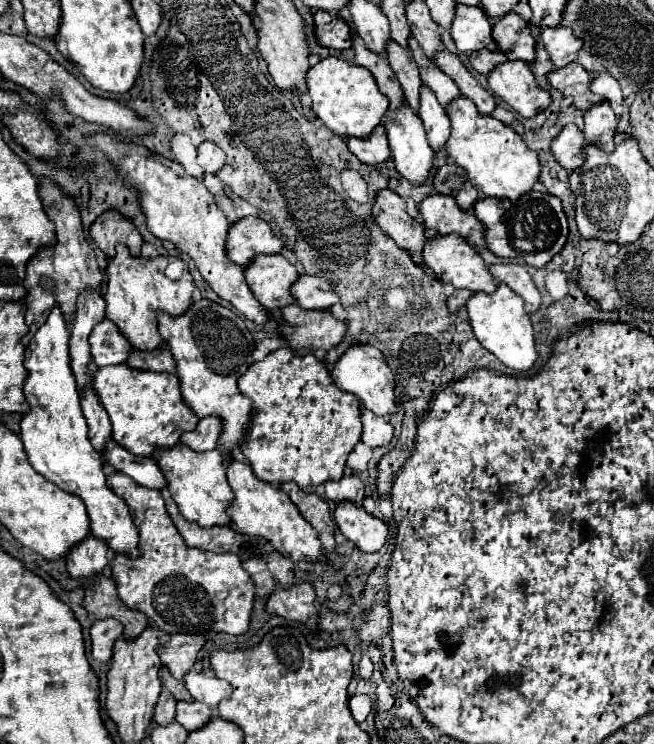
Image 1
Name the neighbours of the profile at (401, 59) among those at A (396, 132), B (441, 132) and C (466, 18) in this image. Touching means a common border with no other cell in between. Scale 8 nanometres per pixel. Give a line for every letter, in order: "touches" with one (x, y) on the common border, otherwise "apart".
A: touches (410, 106)
B: touches (419, 98)
C: apart

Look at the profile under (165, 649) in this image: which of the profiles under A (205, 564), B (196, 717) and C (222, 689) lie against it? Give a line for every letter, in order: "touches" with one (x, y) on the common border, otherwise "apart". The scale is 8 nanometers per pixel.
A: touches (182, 633)
B: apart
C: touches (187, 672)

